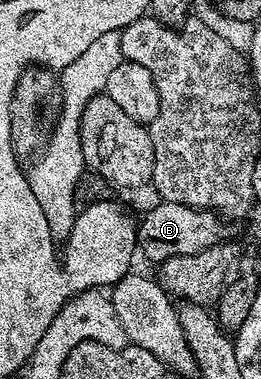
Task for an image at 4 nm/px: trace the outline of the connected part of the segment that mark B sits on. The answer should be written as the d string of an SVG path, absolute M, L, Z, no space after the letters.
M169 200L156 202L156 205L145 214L139 217L138 227L136 230L136 239L138 241L139 251L144 252L144 256L148 260L156 260L155 262L163 262L174 258L175 256L185 256L186 254L198 254L204 248L213 248L215 244L227 241L228 228L223 219L214 212L208 212L204 208L191 208L185 204L175 204Z

